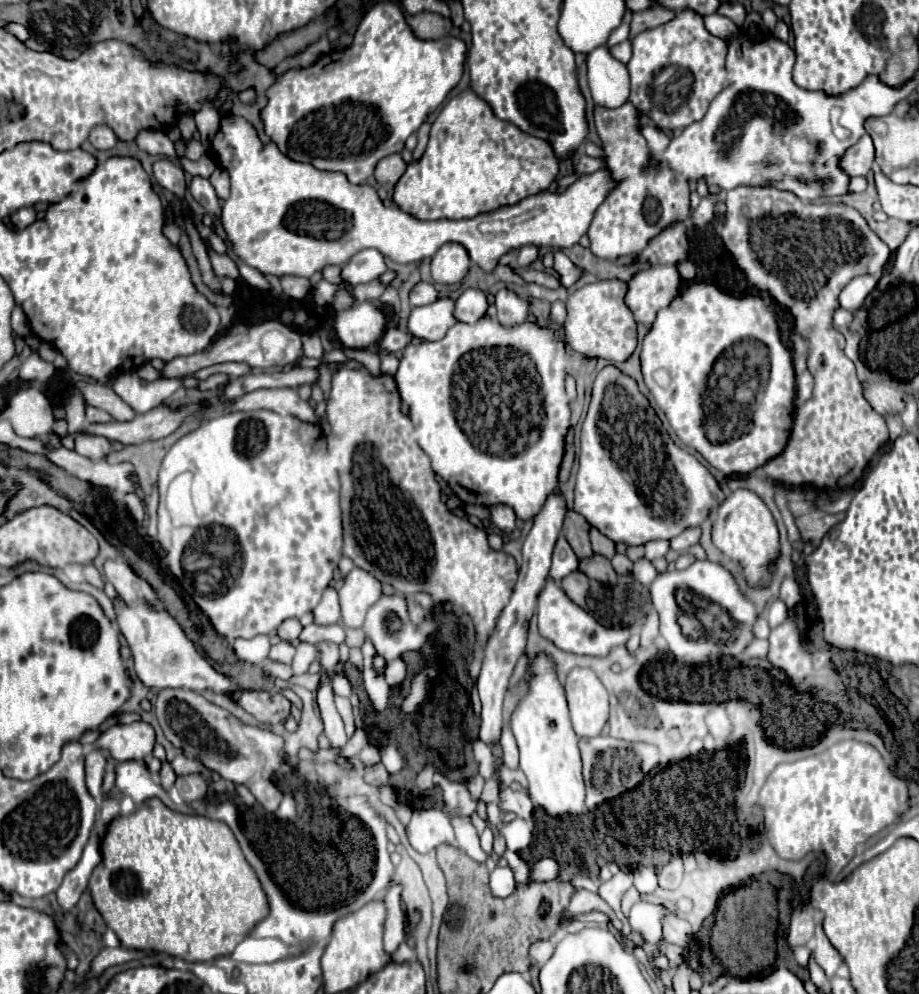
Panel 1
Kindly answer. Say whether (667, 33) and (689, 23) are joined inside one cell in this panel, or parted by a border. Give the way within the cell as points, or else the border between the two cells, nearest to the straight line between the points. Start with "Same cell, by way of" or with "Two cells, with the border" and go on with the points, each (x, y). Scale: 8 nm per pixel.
Same cell, by way of (678, 23)

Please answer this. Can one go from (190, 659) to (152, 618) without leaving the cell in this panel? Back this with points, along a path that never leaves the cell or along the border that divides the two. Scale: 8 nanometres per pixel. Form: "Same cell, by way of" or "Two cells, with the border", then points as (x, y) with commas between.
Same cell, by way of (164, 641)

